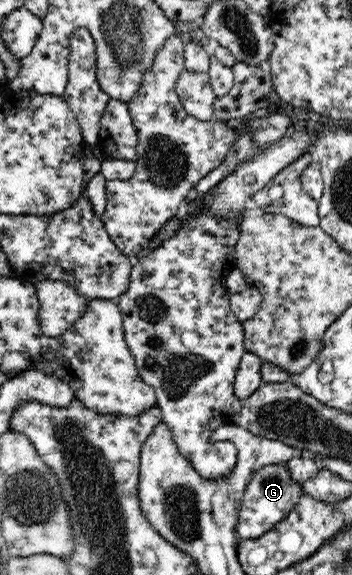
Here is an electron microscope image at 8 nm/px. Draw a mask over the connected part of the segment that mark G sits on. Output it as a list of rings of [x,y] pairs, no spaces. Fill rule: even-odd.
[[[286,462],[267,464],[255,470],[253,478],[249,480],[249,485],[245,488],[244,498],[240,501],[236,534],[241,539],[254,539],[268,530],[274,530],[276,524],[293,510],[303,494],[302,487],[299,487],[292,479]]]

